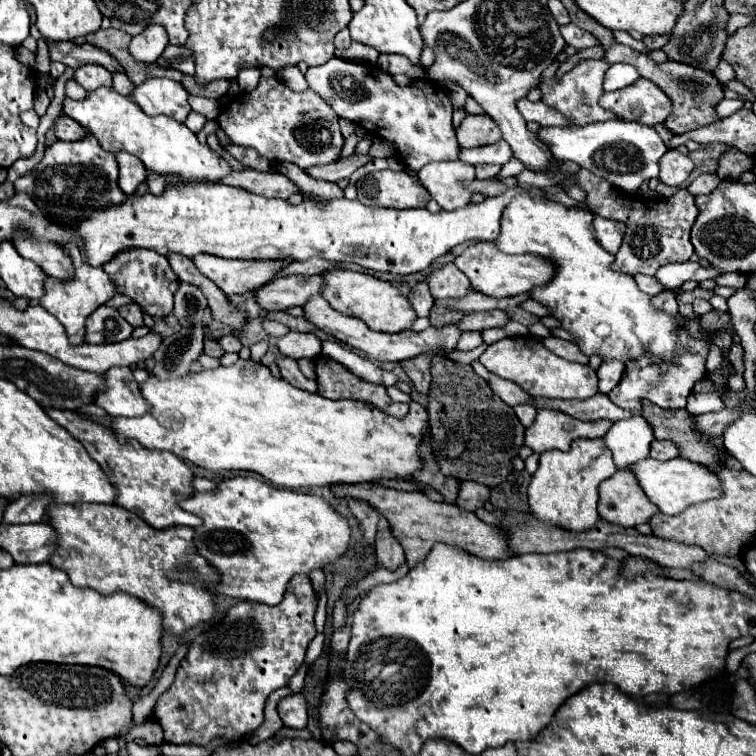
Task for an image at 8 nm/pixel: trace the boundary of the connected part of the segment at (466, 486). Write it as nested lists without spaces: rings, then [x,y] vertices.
[[[462,482],[456,506],[466,512],[474,512],[484,506],[484,502],[490,498],[490,488],[478,482]]]

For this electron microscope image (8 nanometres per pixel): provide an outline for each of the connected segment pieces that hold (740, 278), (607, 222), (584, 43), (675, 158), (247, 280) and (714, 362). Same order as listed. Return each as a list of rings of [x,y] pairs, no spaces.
[[[728,272],[722,274],[720,278],[714,278],[718,286],[732,286],[732,288],[742,288],[746,284],[746,274],[742,272]]]
[[[594,218],[594,230],[596,230],[596,238],[600,240],[600,244],[610,252],[616,254],[620,244],[622,244],[622,236],[626,226],[618,220],[610,220],[610,218]]]
[[[572,22],[566,24],[566,26],[560,26],[560,32],[562,32],[566,44],[568,44],[568,46],[574,46],[574,48],[578,48],[578,50],[582,50],[582,48],[592,48],[592,46],[598,46],[598,44],[600,44],[598,38],[594,38],[590,32],[578,28],[578,26],[572,24]]]
[[[668,150],[662,158],[660,158],[660,174],[658,180],[666,186],[680,186],[690,172],[694,170],[694,164],[688,156],[676,152],[676,150]]]
[[[198,254],[196,268],[210,278],[224,294],[244,294],[276,278],[276,274],[290,264],[289,258],[275,260],[226,259]]]
[[[716,344],[710,346],[710,354],[708,354],[708,360],[706,360],[706,368],[708,368],[708,374],[714,374],[714,370],[718,370],[722,366],[724,358],[722,358],[722,352]]]

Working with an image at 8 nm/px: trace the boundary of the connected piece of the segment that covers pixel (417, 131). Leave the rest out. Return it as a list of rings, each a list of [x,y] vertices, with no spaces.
[[[330,58],[326,64],[322,66],[314,66],[308,68],[308,72],[304,74],[308,86],[320,94],[330,106],[334,106],[334,112],[338,114],[338,118],[346,118],[362,128],[366,128],[368,132],[388,140],[396,152],[404,158],[400,158],[412,172],[418,172],[424,164],[428,162],[440,162],[440,160],[458,160],[458,152],[460,146],[454,138],[452,132],[452,104],[448,102],[446,92],[432,82],[426,80],[414,80],[410,86],[398,86],[390,74],[382,72],[378,66],[368,66],[368,64],[360,64],[360,62],[348,62],[342,58]]]

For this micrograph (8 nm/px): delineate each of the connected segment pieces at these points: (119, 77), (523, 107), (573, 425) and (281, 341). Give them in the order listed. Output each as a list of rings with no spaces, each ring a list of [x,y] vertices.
[[[116,72],[116,74],[114,74],[114,84],[112,84],[112,88],[114,88],[118,94],[122,94],[122,96],[130,96],[132,90],[134,90],[134,84],[130,82],[130,78],[128,78],[126,74]]]
[[[528,98],[518,100],[518,110],[526,120],[534,120],[540,126],[568,126],[568,118],[564,114],[558,114],[558,110],[552,110],[548,104],[540,102],[530,102]]]
[[[538,410],[538,416],[530,428],[526,428],[524,444],[534,452],[568,450],[576,438],[600,438],[610,430],[612,422],[582,422],[558,410]]]
[[[288,332],[286,336],[278,338],[278,350],[284,356],[290,356],[294,360],[300,358],[318,358],[322,350],[322,340],[314,334],[304,332]]]

